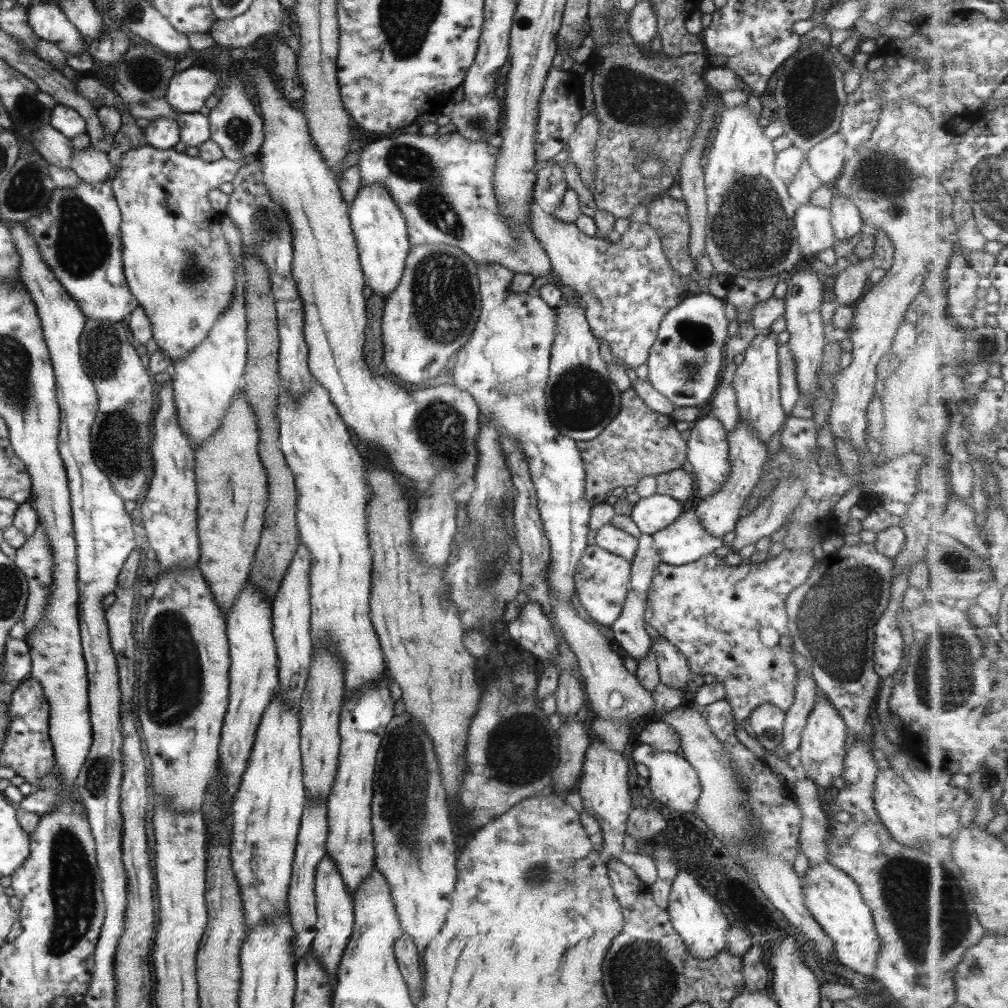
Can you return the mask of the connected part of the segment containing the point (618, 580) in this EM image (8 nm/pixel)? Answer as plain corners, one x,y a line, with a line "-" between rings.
595,543
584,549
584,554
575,568
573,577
575,592
577,592
578,600
581,600
582,606
586,608
586,612
595,622
609,628
624,608
631,583
631,563
625,558
600,548

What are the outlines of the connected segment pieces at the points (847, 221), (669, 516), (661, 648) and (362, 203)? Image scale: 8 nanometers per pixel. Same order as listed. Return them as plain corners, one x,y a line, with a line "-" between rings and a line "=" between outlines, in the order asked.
836,194
831,202
831,223
837,243
848,240
851,236
864,230
859,208
849,197
=
656,494
642,498
634,503
629,516
640,529
640,533
654,535
670,526
682,514
683,502
671,496
=
660,636
660,641
652,643
652,648
658,661
660,682
670,688
688,690
686,686
693,674
684,654
663,636
=
381,182
360,186
357,197
350,204
349,215
357,242
365,286
373,289
374,295
388,300
402,281
406,258
410,253
411,246
405,218

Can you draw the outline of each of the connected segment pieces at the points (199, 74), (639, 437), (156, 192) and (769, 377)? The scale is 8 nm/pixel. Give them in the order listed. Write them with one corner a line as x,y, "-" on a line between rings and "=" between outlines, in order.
180,68
171,78
164,98
179,113
192,114
204,111
206,98
212,96
218,90
219,85
222,86
220,79
214,75
212,68
=
634,388
620,394
620,410
608,426
596,438
576,441
585,467
585,498
592,505
606,502
606,492
618,486
637,486
641,478
682,468
687,460
687,442
680,437
675,420
650,410
=
149,145
128,150
126,154
123,154
121,159
122,171
118,173
118,177
115,175
112,176
110,184
112,185
114,196
121,210
122,260
124,263
125,278
130,288
130,293
134,295
138,305
144,309
144,313
150,318
154,342
158,345
159,350
172,360
172,367
174,362
179,360
179,358
183,358
184,354
188,354
204,342
206,335
208,335
210,329
214,327
214,323
216,323
219,315
230,307
230,303
232,303
232,299
234,299
234,291
236,291
234,271
236,271
236,264
234,264
234,258
232,258
228,242
222,232
221,219
223,215
212,209
210,201
208,201
208,192
218,188
218,186
224,184
224,182
232,182
240,170
240,166
242,166
242,164
248,164
250,159
230,160
223,156
214,162
204,162
200,157
192,157
185,152
177,152
174,148
158,150
=
772,329
759,331
758,336
746,348
744,361
737,366
733,378
739,418
742,422
748,422
751,429
765,443
769,442
774,432
780,430
788,417
781,406
779,391
778,335

